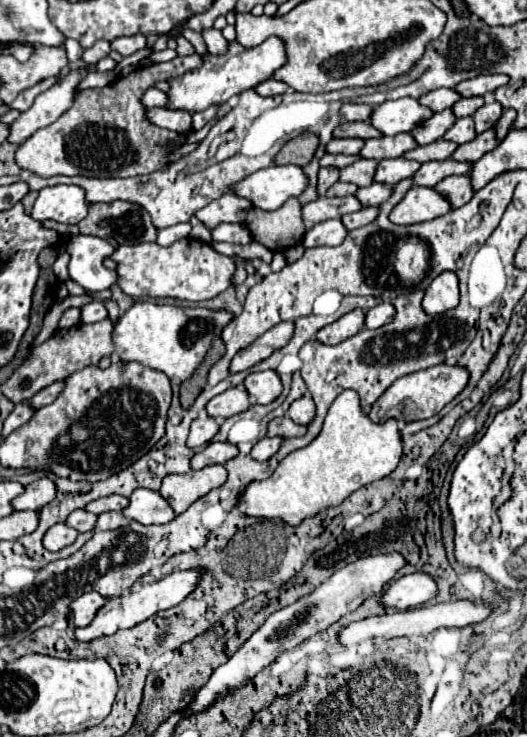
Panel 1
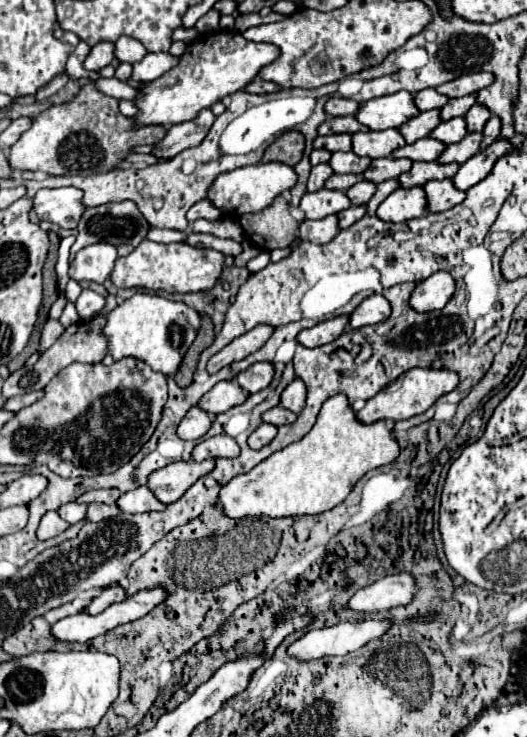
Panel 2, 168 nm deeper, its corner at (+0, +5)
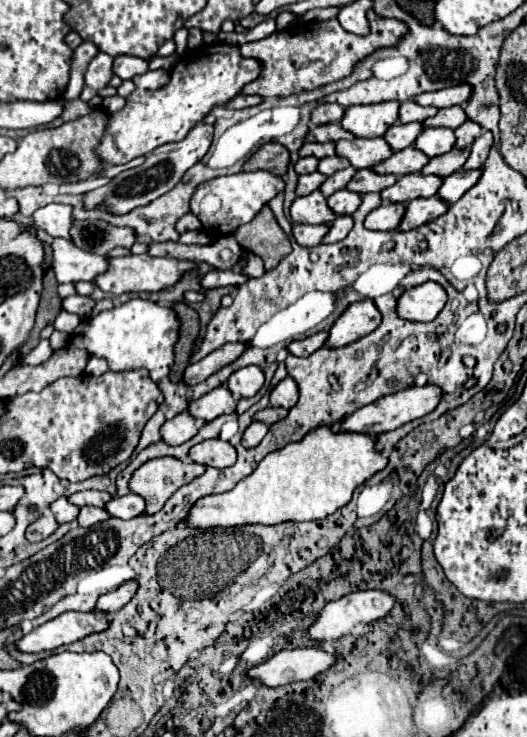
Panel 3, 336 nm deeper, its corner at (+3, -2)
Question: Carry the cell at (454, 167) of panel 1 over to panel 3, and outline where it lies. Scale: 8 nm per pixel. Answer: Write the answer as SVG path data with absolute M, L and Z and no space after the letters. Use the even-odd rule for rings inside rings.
M404 174L398 182L386 190L382 190L382 198L390 202L410 202L414 198L428 198L438 192L442 186L440 176L426 176L426 174Z

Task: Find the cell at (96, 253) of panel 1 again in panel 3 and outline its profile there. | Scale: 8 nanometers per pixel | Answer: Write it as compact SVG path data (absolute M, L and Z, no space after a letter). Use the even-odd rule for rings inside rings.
M54 238L52 250L54 250L52 268L58 282L72 282L72 284L82 280L94 282L100 274L108 270L110 264L108 256L84 252L64 238Z

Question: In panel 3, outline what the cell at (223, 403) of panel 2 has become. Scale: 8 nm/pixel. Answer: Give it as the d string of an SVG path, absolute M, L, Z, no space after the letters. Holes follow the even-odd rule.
M226 386L214 388L212 392L204 394L200 400L192 400L188 412L204 422L210 422L222 414L232 414L236 410L236 400Z

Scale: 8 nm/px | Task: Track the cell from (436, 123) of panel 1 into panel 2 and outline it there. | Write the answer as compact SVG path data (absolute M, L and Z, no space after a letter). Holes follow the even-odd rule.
M431 109L431 111L423 111L423 113L419 113L417 117L409 119L407 123L403 123L403 125L399 127L399 133L403 135L403 139L405 139L407 143L415 143L415 141L427 137L439 123L441 123L439 111L437 111L437 109Z

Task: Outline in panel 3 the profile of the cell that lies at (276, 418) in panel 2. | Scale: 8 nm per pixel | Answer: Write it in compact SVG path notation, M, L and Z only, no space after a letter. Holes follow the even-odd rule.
M270 406L270 408L266 408L266 410L260 410L260 412L254 416L254 420L272 426L272 424L284 420L286 416L288 416L288 410L284 410L284 408L272 408L272 406Z

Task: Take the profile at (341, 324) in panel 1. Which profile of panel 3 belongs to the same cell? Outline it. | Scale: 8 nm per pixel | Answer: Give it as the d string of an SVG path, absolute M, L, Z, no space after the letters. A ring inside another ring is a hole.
M318 332L314 336L308 336L304 340L294 340L292 344L288 344L288 352L292 356L310 356L312 352L316 352L318 348L322 348L328 340L328 332Z

